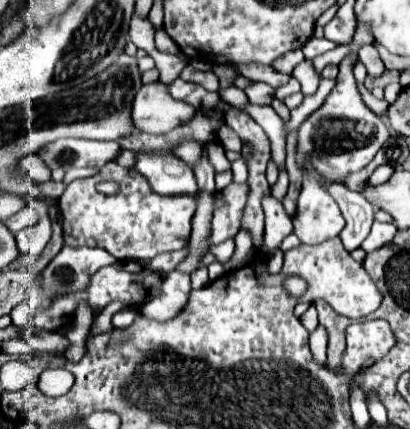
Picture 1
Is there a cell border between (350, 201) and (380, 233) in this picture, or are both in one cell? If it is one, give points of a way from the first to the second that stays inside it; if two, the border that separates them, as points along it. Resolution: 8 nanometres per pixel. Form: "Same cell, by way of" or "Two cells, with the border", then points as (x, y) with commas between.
Two cells, with the border (361, 247), (363, 240), (367, 238), (369, 232), (371, 231), (374, 219)

